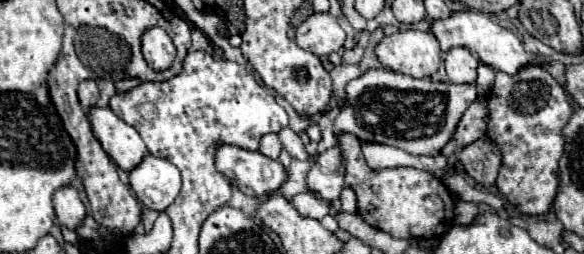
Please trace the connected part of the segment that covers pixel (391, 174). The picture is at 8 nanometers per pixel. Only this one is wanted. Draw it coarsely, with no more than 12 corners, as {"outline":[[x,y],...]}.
{"outline":[[341,134],[357,212],[393,238],[439,238],[455,202],[415,168],[371,170]]}

